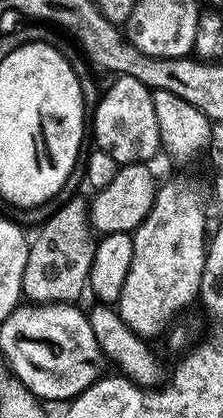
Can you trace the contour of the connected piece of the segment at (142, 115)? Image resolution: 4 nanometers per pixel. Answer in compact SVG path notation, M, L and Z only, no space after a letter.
M116 76L109 88L103 89L99 104L94 109L96 121L91 121L90 128L96 131L95 147L110 154L118 166L125 164L143 164L152 162L156 151L161 151L158 114L152 101L153 91L138 78Z

